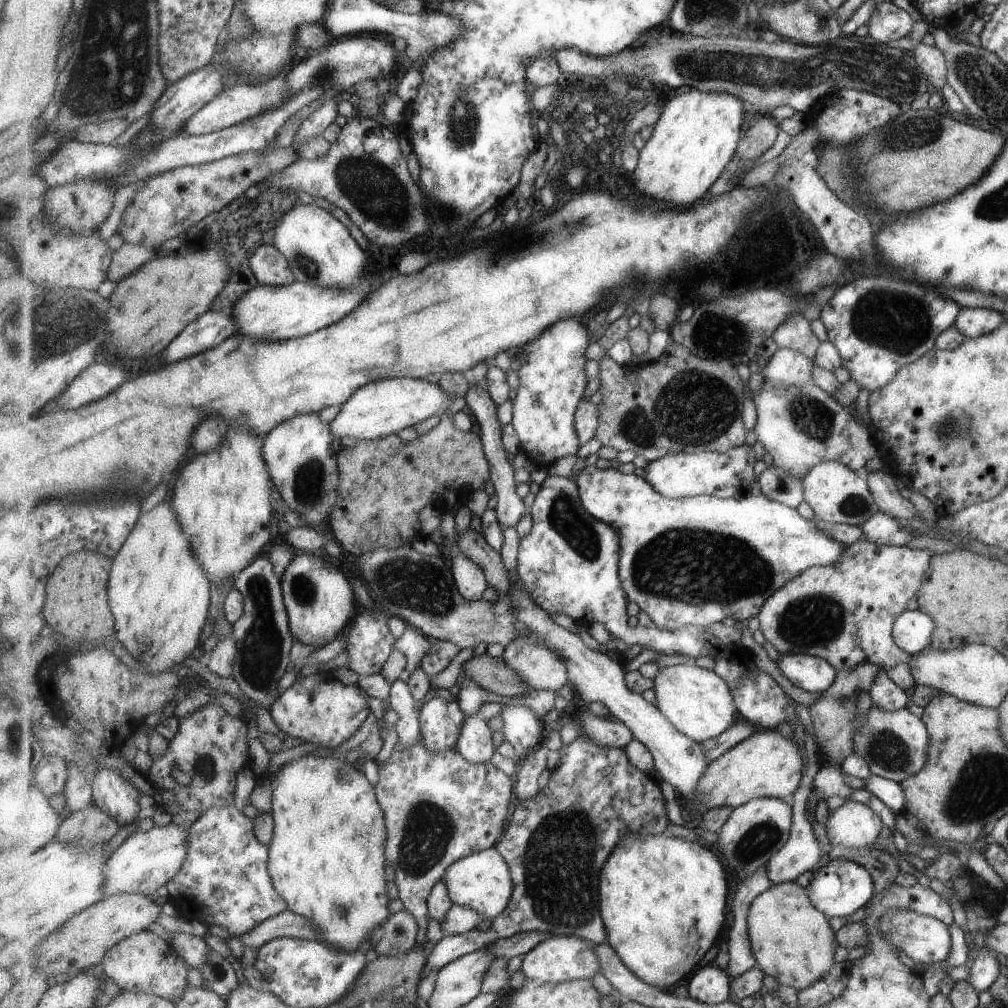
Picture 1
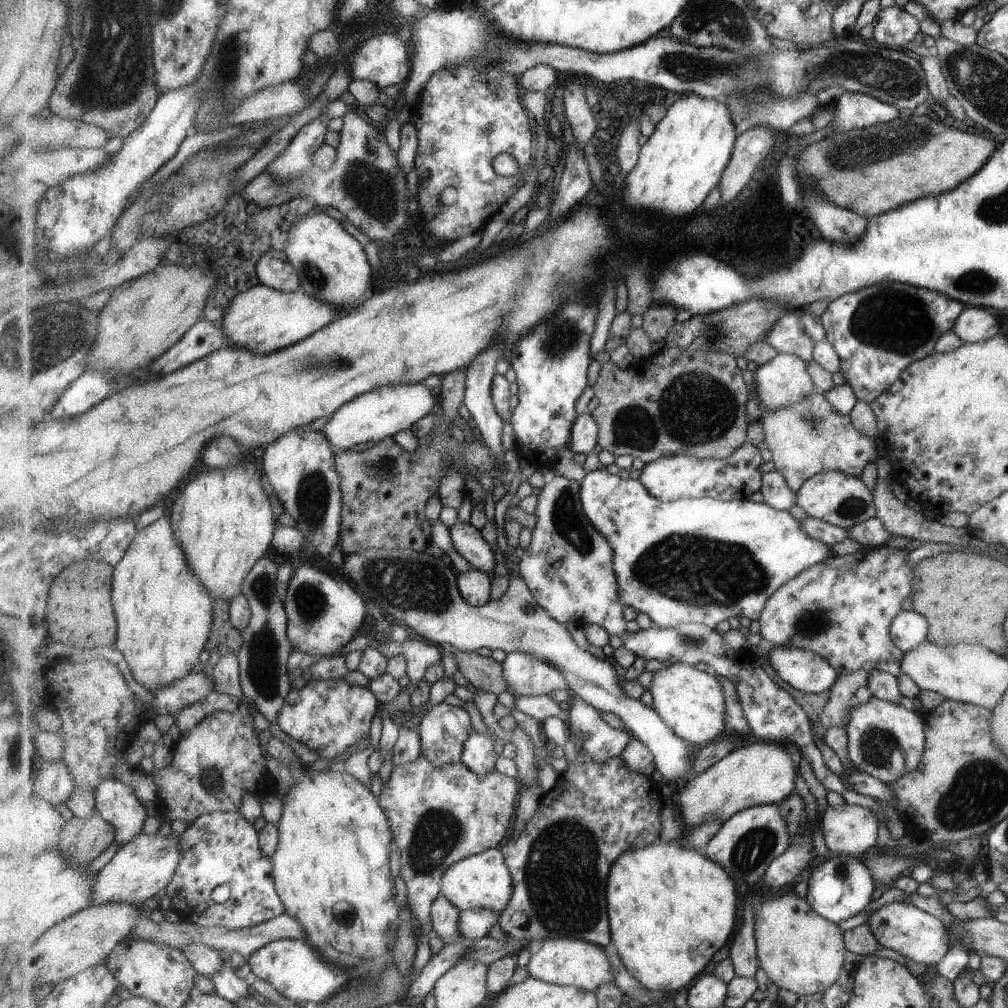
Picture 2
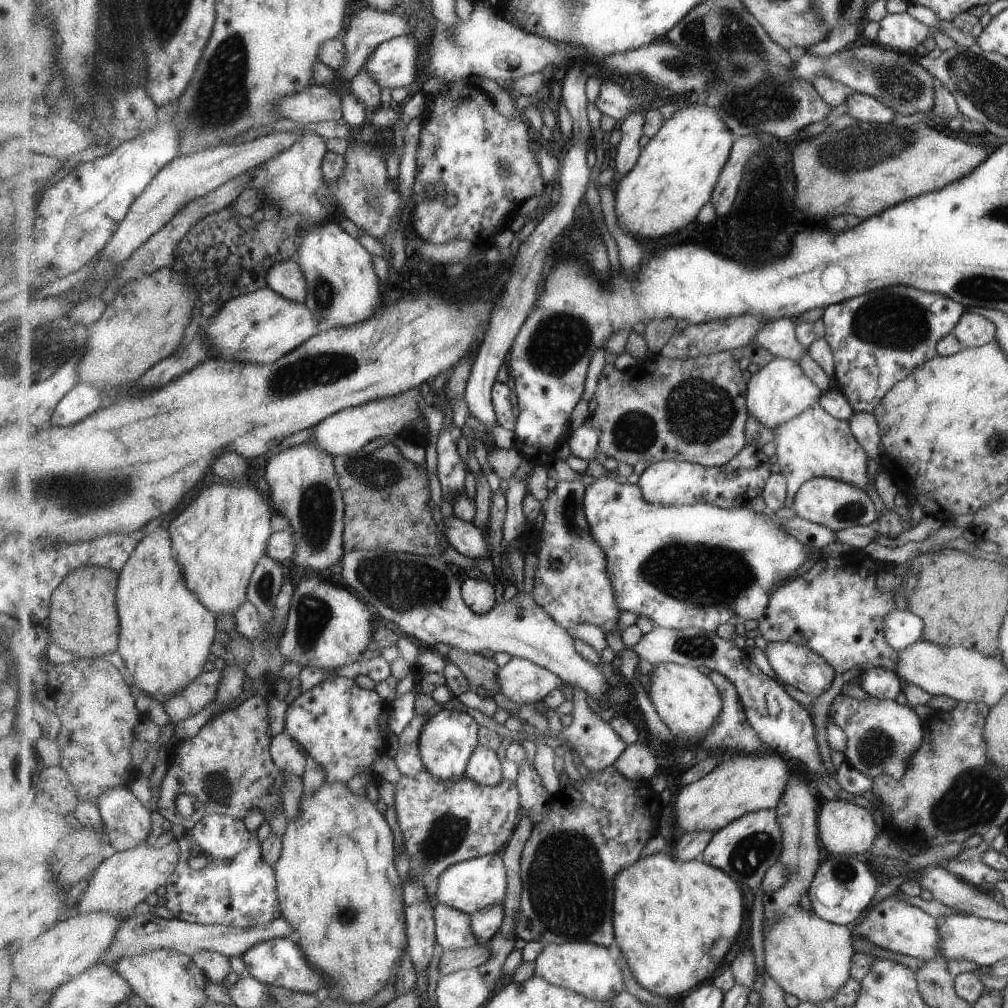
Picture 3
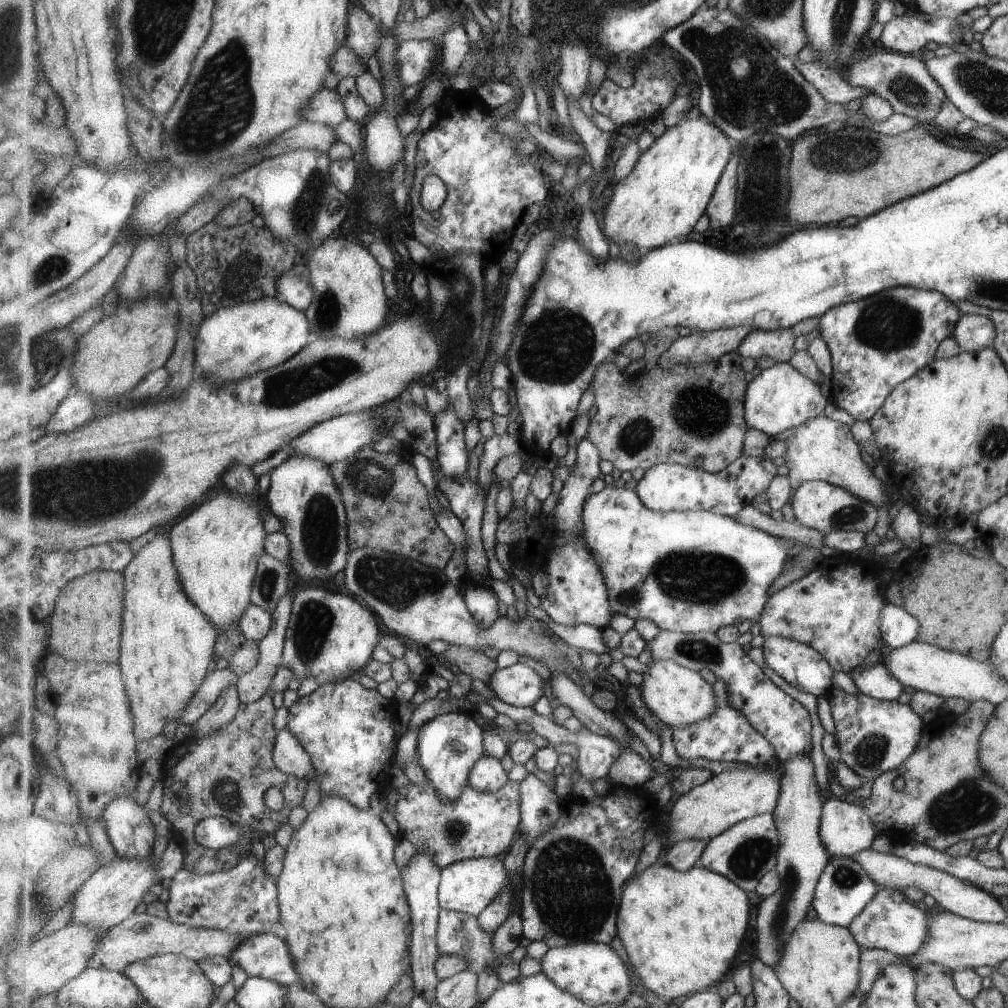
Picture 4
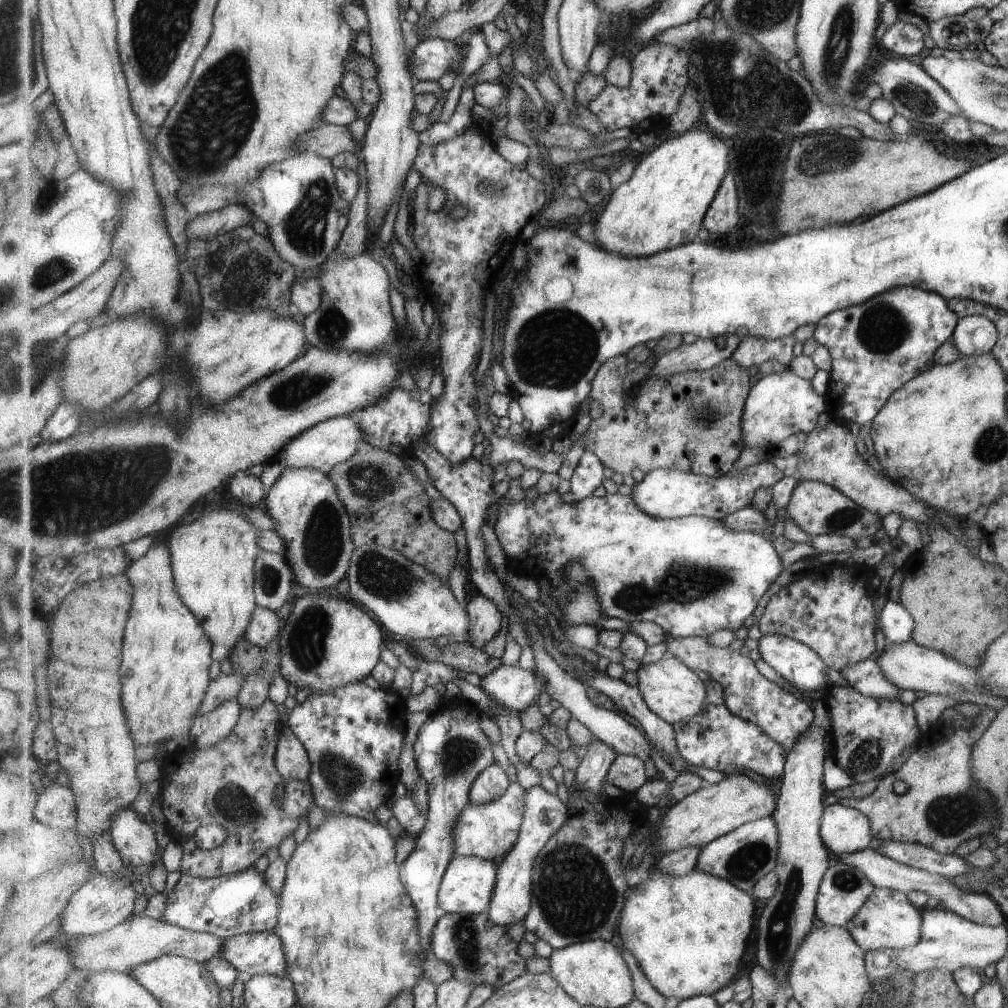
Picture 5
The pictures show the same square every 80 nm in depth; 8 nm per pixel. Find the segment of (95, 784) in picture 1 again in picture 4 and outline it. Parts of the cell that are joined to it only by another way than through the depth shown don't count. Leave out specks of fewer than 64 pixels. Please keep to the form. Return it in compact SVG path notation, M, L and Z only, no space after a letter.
M117 797L106 806L105 825L119 858L149 859L155 846L155 826L145 806L139 806L134 797Z

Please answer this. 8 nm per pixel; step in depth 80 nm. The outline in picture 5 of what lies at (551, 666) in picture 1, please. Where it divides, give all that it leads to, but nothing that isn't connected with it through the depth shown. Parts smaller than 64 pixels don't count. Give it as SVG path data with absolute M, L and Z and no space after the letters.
M518 664L501 665L477 683L493 701L515 712L532 705L543 689L533 670L524 670Z

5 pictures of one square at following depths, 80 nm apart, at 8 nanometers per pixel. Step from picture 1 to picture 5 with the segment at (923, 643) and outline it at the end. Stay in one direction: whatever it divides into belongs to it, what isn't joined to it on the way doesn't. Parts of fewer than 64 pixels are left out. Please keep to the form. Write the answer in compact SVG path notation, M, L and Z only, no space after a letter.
M888 600L880 612L881 640L887 643L908 641L913 623L903 605Z

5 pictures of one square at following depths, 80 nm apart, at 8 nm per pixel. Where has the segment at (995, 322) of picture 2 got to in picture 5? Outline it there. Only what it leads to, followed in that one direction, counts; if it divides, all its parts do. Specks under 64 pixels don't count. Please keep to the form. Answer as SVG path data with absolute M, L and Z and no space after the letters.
M965 315L957 321L951 337L961 356L969 356L989 353L998 334L996 326L988 318Z

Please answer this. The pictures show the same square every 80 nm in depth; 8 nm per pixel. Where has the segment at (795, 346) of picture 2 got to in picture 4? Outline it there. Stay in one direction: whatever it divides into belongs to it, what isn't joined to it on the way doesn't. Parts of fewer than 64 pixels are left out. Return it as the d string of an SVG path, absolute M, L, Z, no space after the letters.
M757 328L749 333L736 351L743 358L752 357L757 360L761 356L769 356L777 363L789 363L797 352L795 338L792 329L764 331Z

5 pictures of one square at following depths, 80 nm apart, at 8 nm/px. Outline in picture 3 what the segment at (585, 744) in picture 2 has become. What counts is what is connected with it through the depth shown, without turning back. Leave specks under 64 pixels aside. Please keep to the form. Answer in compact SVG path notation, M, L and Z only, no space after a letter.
M573 687L573 700L571 700L574 706L571 714L573 722L569 726L563 727L561 735L566 744L579 754L582 764L589 771L604 771L614 764L628 746L625 744L625 740L611 728L609 721L605 722L601 716L597 715L597 712L593 712L589 708L587 694L588 692L581 687Z

